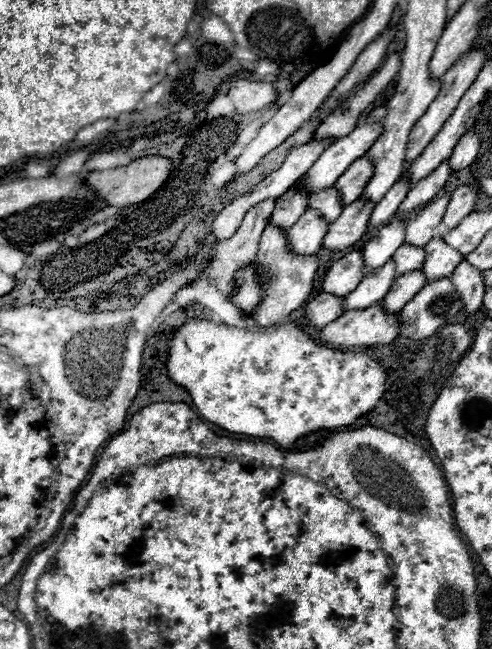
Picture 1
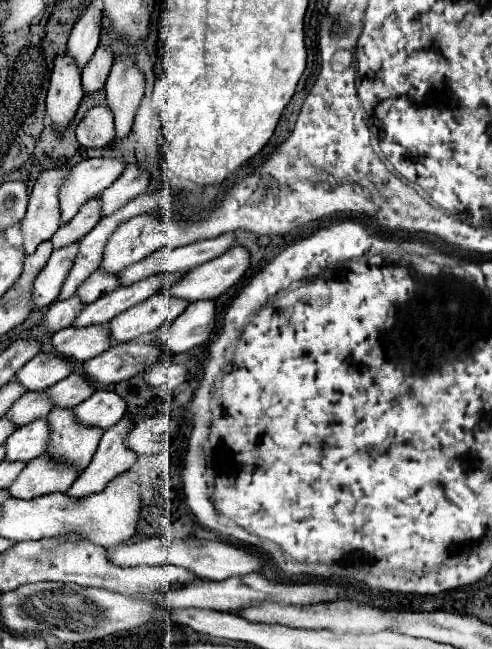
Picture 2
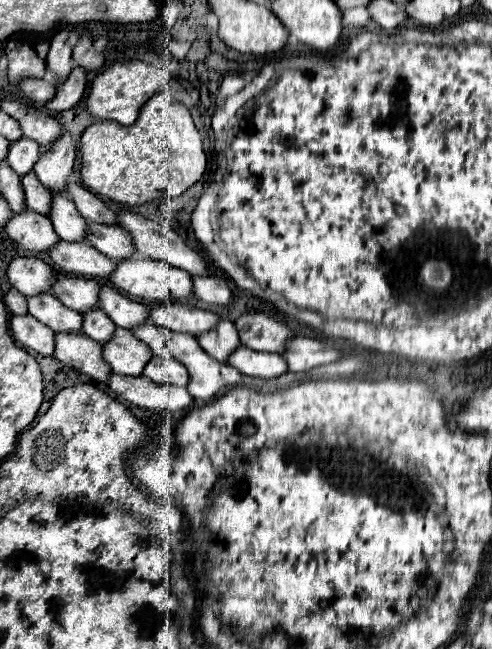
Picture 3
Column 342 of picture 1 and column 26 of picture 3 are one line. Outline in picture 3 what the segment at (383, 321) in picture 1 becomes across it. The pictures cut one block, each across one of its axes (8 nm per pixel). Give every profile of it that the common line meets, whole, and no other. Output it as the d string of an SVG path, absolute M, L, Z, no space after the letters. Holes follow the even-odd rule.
M12 316L10 318L10 334L22 346L40 352L42 356L52 356L54 352L54 332L52 328L40 324L34 316Z

